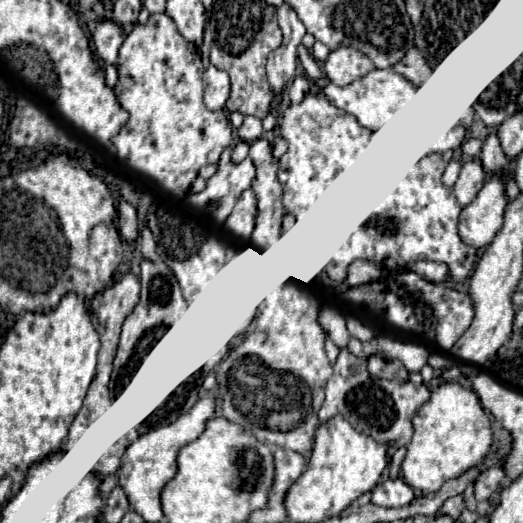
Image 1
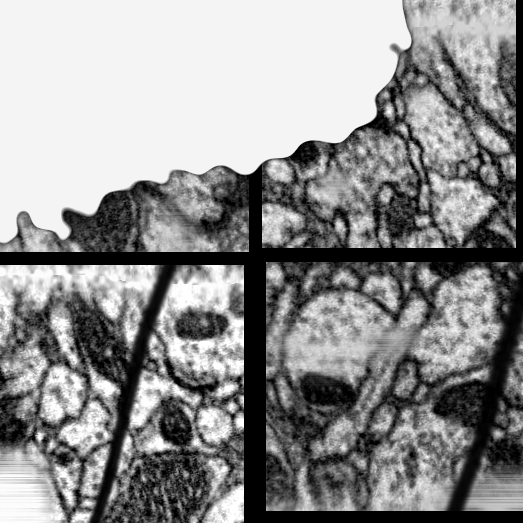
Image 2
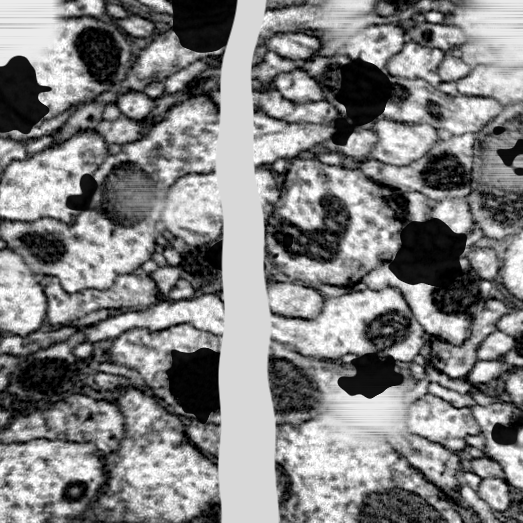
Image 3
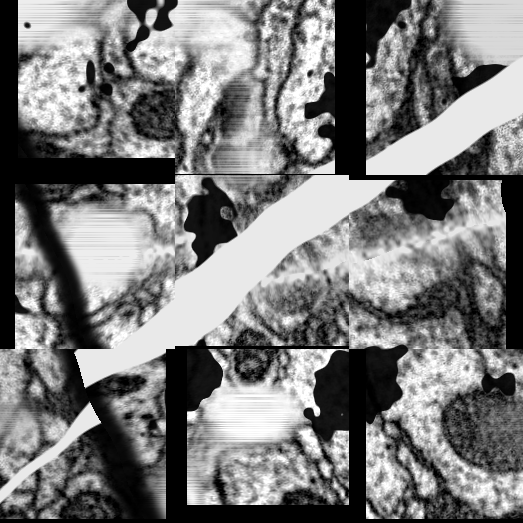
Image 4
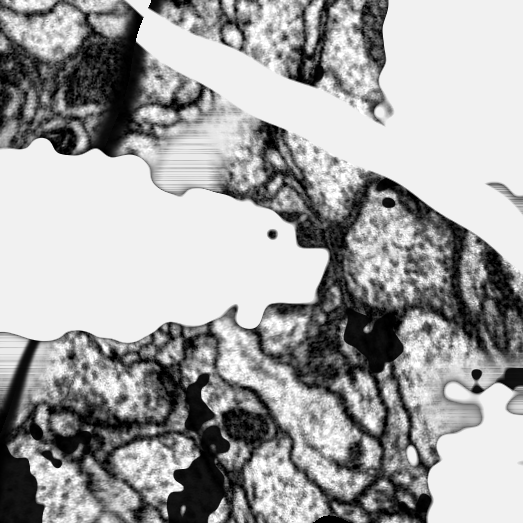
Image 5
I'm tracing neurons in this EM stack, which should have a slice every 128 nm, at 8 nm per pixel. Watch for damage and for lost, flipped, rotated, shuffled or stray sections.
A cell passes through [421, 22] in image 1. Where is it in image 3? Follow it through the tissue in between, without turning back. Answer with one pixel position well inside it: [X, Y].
[503, 86]

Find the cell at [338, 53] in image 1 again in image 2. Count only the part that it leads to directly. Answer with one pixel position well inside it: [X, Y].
[215, 425]

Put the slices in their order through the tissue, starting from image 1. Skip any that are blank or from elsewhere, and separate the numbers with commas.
1, 4, 5, 2, 3

